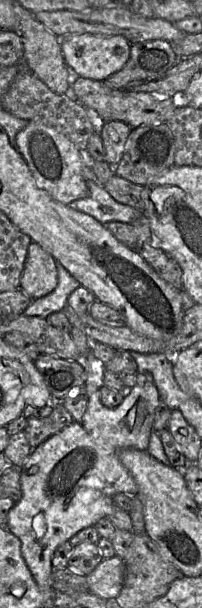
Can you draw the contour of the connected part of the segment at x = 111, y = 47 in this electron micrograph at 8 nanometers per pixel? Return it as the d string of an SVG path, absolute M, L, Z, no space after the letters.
M81 33L70 36L58 36L60 49L66 66L75 76L94 81L104 81L121 70L130 55L130 43L121 35L102 35Z

